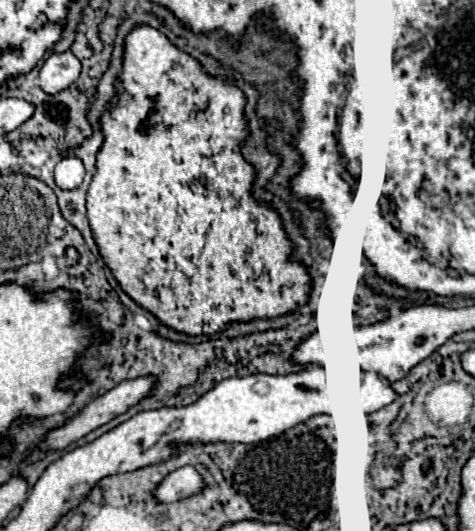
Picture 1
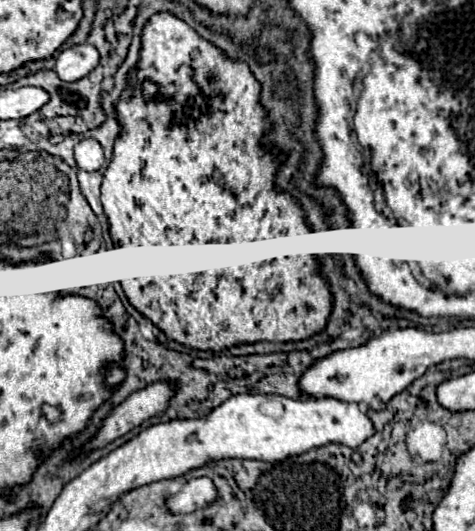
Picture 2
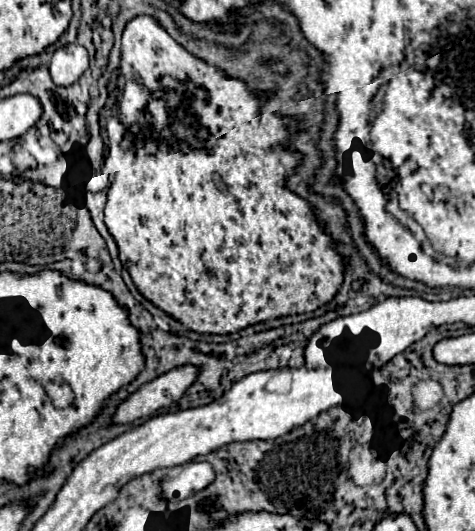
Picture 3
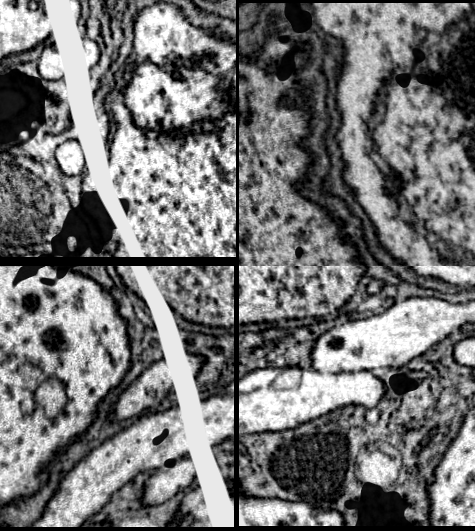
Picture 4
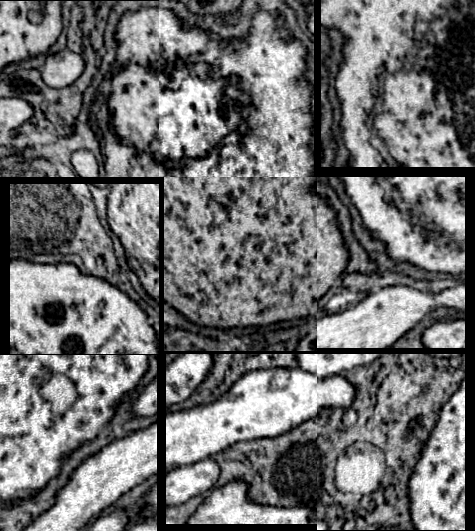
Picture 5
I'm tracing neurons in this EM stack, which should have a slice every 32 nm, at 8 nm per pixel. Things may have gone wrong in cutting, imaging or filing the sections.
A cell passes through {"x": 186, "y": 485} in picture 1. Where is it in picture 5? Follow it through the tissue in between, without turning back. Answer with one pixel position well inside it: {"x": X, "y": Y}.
{"x": 185, "y": 483}

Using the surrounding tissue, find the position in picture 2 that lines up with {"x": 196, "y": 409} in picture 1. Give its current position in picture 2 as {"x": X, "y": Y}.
{"x": 208, "y": 422}

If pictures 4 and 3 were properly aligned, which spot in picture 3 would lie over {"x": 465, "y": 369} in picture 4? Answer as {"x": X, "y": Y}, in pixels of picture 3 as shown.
{"x": 443, "y": 366}

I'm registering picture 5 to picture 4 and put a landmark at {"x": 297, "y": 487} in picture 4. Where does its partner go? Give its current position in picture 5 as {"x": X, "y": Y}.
{"x": 293, "y": 496}

